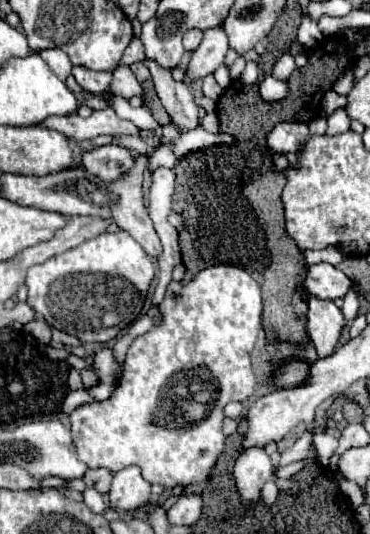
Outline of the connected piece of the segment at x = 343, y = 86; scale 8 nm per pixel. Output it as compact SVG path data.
M346 70L344 76L334 84L334 90L338 94L348 94L348 90L352 88L352 84L354 84L354 74L352 74L352 70Z

